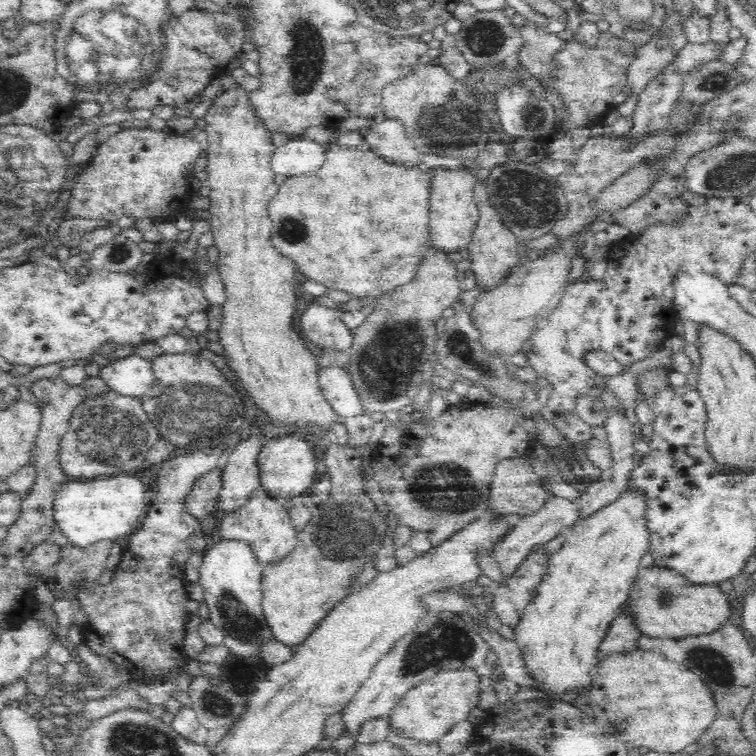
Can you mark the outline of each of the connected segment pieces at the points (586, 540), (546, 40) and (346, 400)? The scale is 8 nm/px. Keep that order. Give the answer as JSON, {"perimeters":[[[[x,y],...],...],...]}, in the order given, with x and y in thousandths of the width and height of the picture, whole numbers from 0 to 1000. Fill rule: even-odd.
{"perimeters":[[[[831,648],[821,657],[817,664],[775,683],[758,698],[743,724],[728,737],[722,759],[706,791],[680,829],[680,849],[685,851],[692,889],[700,897],[700,901],[685,902],[683,906],[685,913],[698,907],[720,915],[717,923],[704,926],[720,943],[735,939],[739,931],[757,930],[757,918],[765,918],[766,913],[780,907],[786,897],[783,886],[788,886],[796,873],[796,848],[806,837],[810,821],[820,812],[823,800],[832,794],[833,782],[847,755],[847,741],[857,731],[854,689],[849,688],[852,660],[833,656]]],[[[696,26],[690,37],[690,61],[687,82],[693,83],[700,98],[717,98],[724,90],[724,78],[747,56],[738,45],[712,37],[704,26]]],[[[447,484],[422,487],[421,511],[439,544],[452,557],[479,549],[479,536],[474,522],[468,520],[468,512],[463,508],[463,496]]]]}

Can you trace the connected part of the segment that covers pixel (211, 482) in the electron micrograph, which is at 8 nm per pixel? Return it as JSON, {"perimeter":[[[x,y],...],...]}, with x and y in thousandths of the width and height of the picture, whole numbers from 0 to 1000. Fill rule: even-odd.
{"perimeter":[[[283,620],[267,627],[246,653],[245,677],[266,692],[288,671],[288,657],[292,647],[292,620]]]}

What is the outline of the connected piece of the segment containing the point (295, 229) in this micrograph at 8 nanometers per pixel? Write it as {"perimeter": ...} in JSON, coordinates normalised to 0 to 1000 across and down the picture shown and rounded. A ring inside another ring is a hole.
{"perimeter":[[[439,185],[439,187],[437,187],[437,188],[434,188],[434,189],[433,189],[433,190],[437,190],[437,193],[429,193],[429,196],[427,196],[427,198],[431,198],[431,204],[429,204],[429,217],[426,217],[426,220],[423,220],[423,222],[421,222],[421,225],[418,225],[418,228],[415,228],[415,225],[413,225],[413,226],[410,226],[410,228],[405,228],[405,230],[397,230],[397,231],[389,231],[389,233],[385,233],[385,234],[378,234],[378,238],[377,238],[377,239],[374,239],[374,241],[373,241],[373,243],[369,243],[369,253],[368,253],[368,257],[365,257],[365,259],[364,259],[364,261],[362,261],[362,262],[361,262],[361,263],[360,263],[360,267],[357,267],[357,270],[356,270],[356,274],[354,274],[354,280],[356,280],[356,286],[357,286],[357,290],[358,290],[358,291],[360,291],[360,300],[361,300],[361,307],[360,307],[360,321],[361,321],[361,323],[362,323],[362,327],[365,327],[365,328],[368,328],[368,332],[373,332],[373,336],[376,336],[376,337],[378,337],[378,339],[381,339],[381,340],[384,340],[384,341],[386,341],[386,343],[388,343],[388,344],[389,344],[389,345],[390,345],[390,348],[392,348],[392,349],[393,349],[393,352],[394,352],[394,356],[397,356],[397,358],[398,358],[398,360],[399,360],[399,361],[401,361],[401,362],[402,362],[402,364],[403,364],[403,365],[405,365],[405,366],[406,366],[406,368],[410,368],[410,369],[411,369],[411,370],[414,370],[414,372],[418,372],[418,374],[425,374],[425,376],[426,376],[426,377],[429,377],[429,378],[431,378],[431,380],[433,380],[433,381],[434,381],[434,384],[435,384],[435,382],[446,382],[446,384],[447,384],[447,381],[450,381],[450,385],[455,385],[455,384],[463,384],[463,386],[466,386],[466,389],[471,389],[471,392],[464,392],[464,393],[471,393],[471,394],[475,394],[475,396],[478,396],[478,394],[479,394],[479,393],[481,393],[481,389],[492,389],[492,392],[503,392],[503,389],[511,389],[511,386],[516,386],[516,384],[519,384],[519,385],[521,385],[521,384],[522,384],[522,382],[524,382],[524,378],[530,378],[530,377],[534,377],[534,376],[538,376],[538,374],[542,374],[542,373],[545,373],[545,370],[548,370],[548,365],[549,365],[549,362],[550,362],[550,361],[552,361],[552,360],[550,360],[550,357],[553,357],[553,352],[556,352],[556,347],[558,347],[558,341],[561,341],[561,333],[563,333],[563,331],[566,331],[566,328],[569,328],[569,317],[566,317],[566,310],[569,310],[569,302],[566,302],[566,294],[569,294],[569,279],[570,279],[570,259],[571,259],[571,255],[573,255],[573,241],[574,241],[574,237],[575,237],[575,235],[577,235],[577,224],[574,224],[574,222],[569,222],[569,221],[566,221],[566,220],[563,220],[563,218],[562,218],[562,217],[561,217],[561,216],[560,216],[560,214],[558,214],[558,213],[557,213],[557,209],[554,209],[554,210],[550,210],[550,212],[549,212],[549,214],[545,214],[545,216],[532,216],[532,217],[519,217],[519,214],[511,214],[511,212],[508,212],[508,209],[505,209],[505,205],[504,205],[504,204],[497,204],[497,201],[492,201],[492,198],[495,198],[495,197],[493,197],[493,194],[492,194],[492,193],[491,193],[491,192],[489,192],[489,190],[487,190],[487,189],[485,189],[485,188],[484,188],[484,187],[483,187],[483,185],[481,185],[481,187],[480,187],[480,189],[476,189],[476,190],[474,190],[474,193],[460,193],[460,192],[450,192],[450,190],[448,190],[448,189],[446,189],[446,188],[443,188],[443,187],[442,187],[442,185]]]}

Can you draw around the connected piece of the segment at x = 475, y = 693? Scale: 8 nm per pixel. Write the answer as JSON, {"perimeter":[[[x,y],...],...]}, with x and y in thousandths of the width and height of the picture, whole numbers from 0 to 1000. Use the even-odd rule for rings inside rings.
{"perimeter":[[[624,881],[581,882],[574,892],[541,913],[515,948],[516,959],[558,980],[581,980],[607,955],[616,954],[635,926],[635,894]]]}

